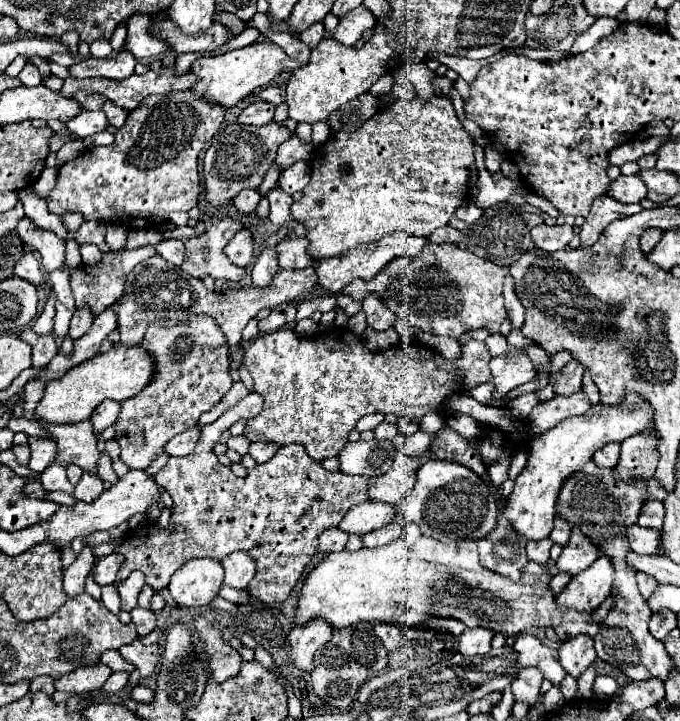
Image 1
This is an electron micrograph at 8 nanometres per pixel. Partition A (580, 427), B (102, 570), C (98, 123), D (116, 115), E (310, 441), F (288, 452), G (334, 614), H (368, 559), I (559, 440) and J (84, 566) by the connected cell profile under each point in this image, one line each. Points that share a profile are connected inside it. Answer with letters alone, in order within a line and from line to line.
A I
B
C
D
E
F
G H
J

